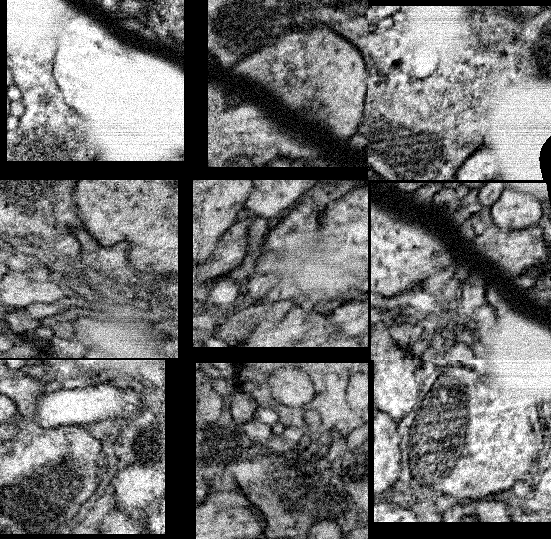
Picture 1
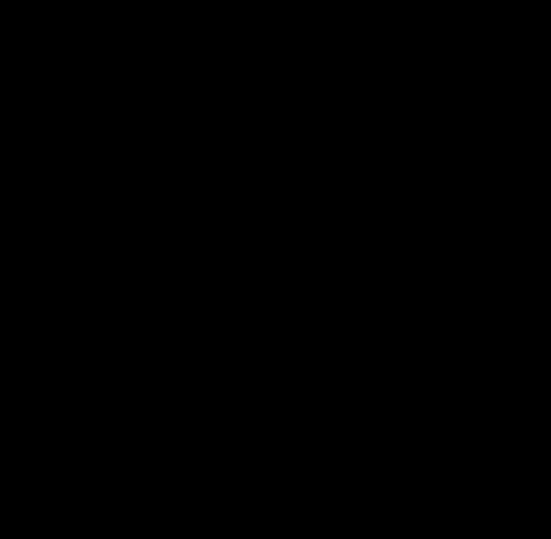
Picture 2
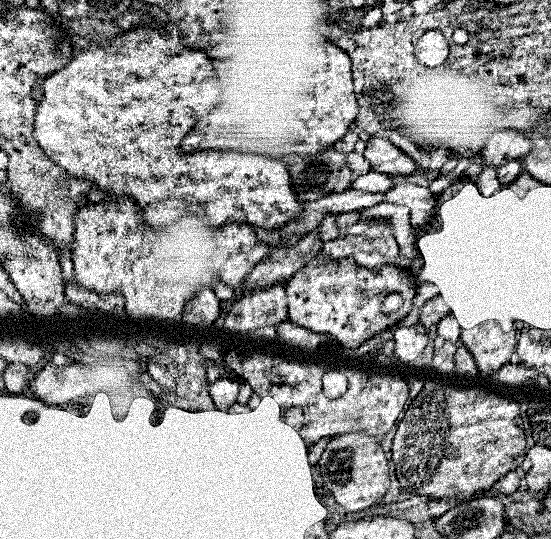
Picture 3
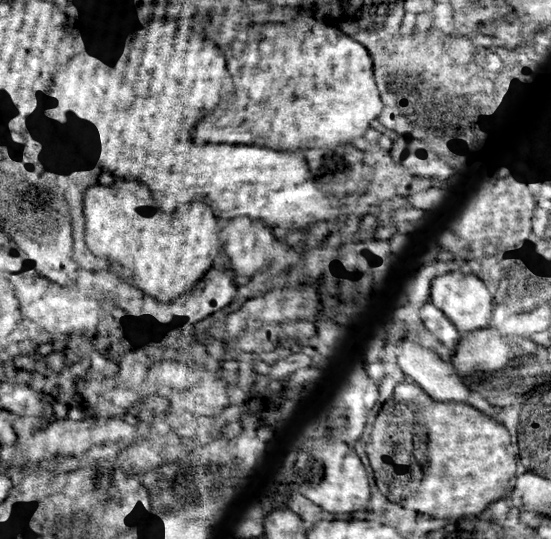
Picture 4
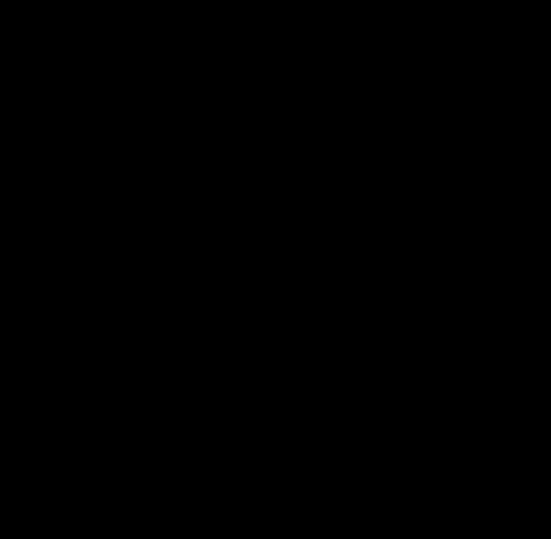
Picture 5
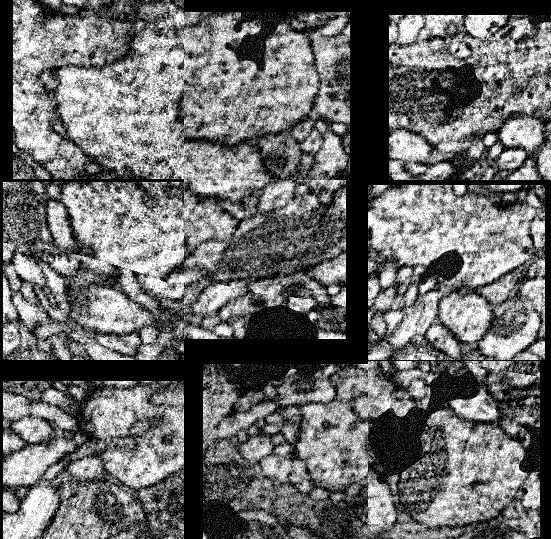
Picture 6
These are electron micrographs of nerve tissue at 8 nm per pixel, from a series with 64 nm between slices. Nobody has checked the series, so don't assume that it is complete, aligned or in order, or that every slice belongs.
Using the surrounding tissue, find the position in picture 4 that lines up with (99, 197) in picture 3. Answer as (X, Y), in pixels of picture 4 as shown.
(109, 179)

